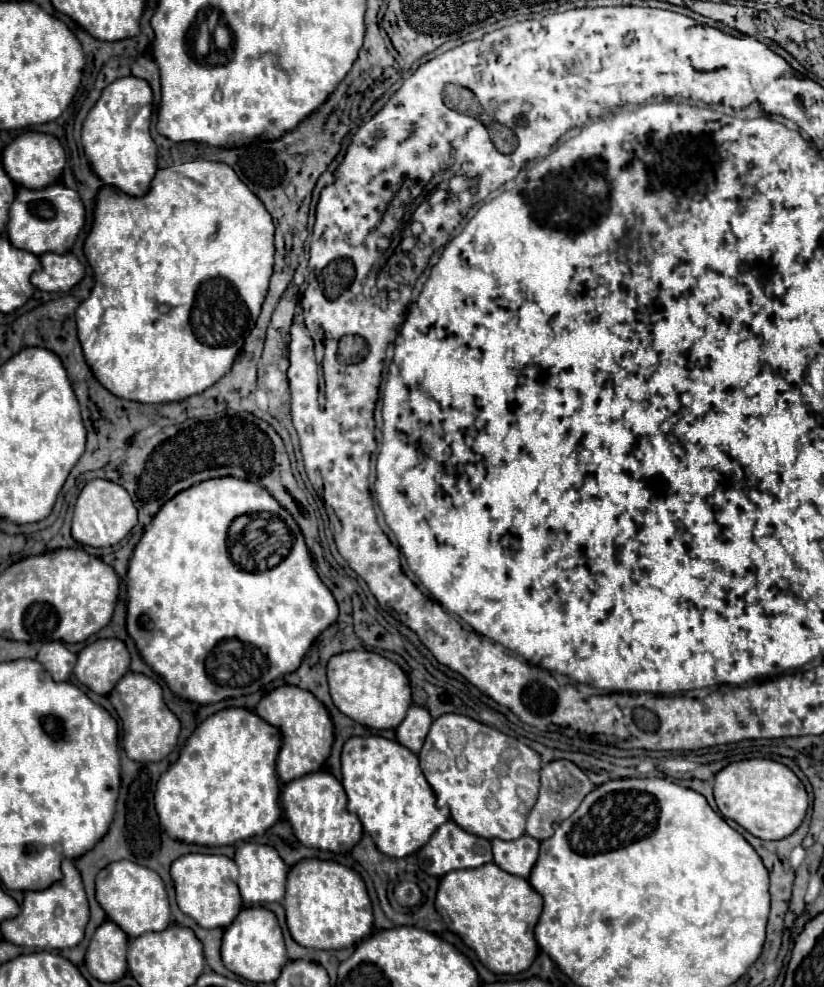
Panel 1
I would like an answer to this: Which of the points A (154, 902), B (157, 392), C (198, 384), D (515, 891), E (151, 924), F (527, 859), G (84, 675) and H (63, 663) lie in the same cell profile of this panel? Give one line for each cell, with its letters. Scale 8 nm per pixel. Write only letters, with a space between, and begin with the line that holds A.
A E
B C
D
F
G
H

